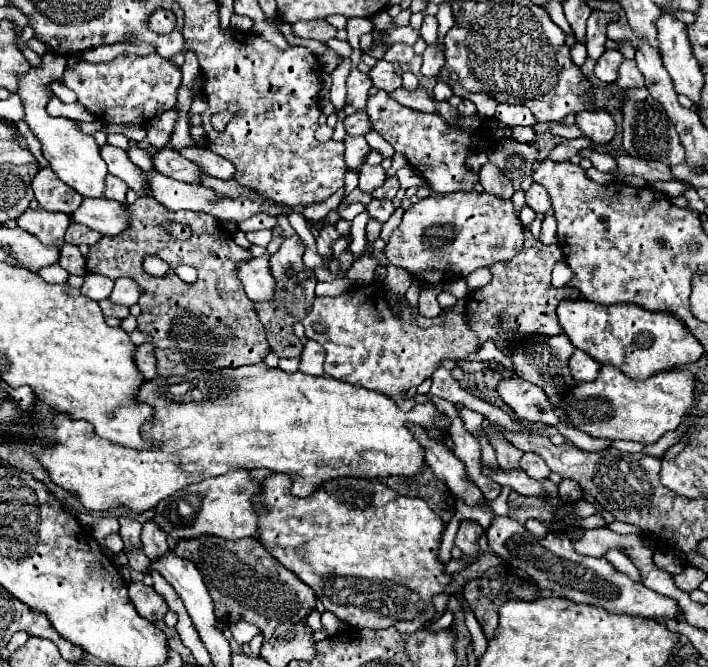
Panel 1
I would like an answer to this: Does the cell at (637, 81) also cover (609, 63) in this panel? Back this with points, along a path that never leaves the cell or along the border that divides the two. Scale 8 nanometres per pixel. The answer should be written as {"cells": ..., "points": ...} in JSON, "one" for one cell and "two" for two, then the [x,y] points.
{"cells":"two","points":[[615,82],[617,80],[620,64],[623,62],[624,58]]}

